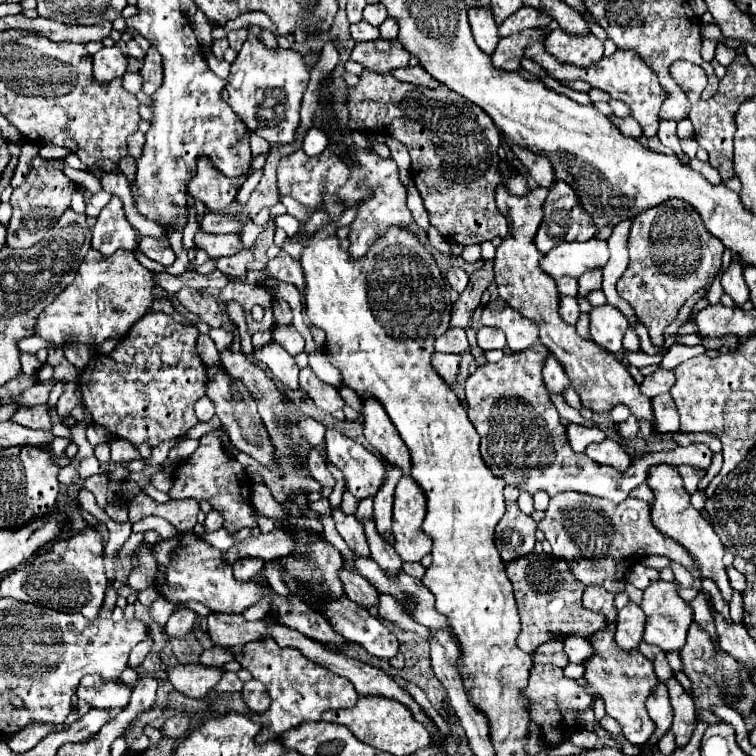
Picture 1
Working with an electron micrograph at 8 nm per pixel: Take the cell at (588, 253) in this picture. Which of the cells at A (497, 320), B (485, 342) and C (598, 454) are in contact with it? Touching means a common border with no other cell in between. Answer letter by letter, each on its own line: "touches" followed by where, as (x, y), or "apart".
A: apart
B: apart
C: apart

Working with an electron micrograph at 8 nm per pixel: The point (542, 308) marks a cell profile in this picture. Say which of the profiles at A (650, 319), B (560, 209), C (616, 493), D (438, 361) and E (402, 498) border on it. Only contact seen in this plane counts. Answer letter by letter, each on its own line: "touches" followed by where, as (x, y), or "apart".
A: apart
B: touches (539, 225)
C: touches (545, 345)
D: apart
E: apart

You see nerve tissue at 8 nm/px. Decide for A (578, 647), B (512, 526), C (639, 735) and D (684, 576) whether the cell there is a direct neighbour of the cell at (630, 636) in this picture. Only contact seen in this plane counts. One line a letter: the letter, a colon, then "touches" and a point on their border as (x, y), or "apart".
A: apart
B: apart
C: touches (615, 639)
D: apart

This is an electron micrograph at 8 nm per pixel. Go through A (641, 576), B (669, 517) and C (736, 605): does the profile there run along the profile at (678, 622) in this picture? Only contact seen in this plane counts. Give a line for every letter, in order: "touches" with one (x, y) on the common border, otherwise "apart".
A: touches (650, 584)
B: apart
C: apart

